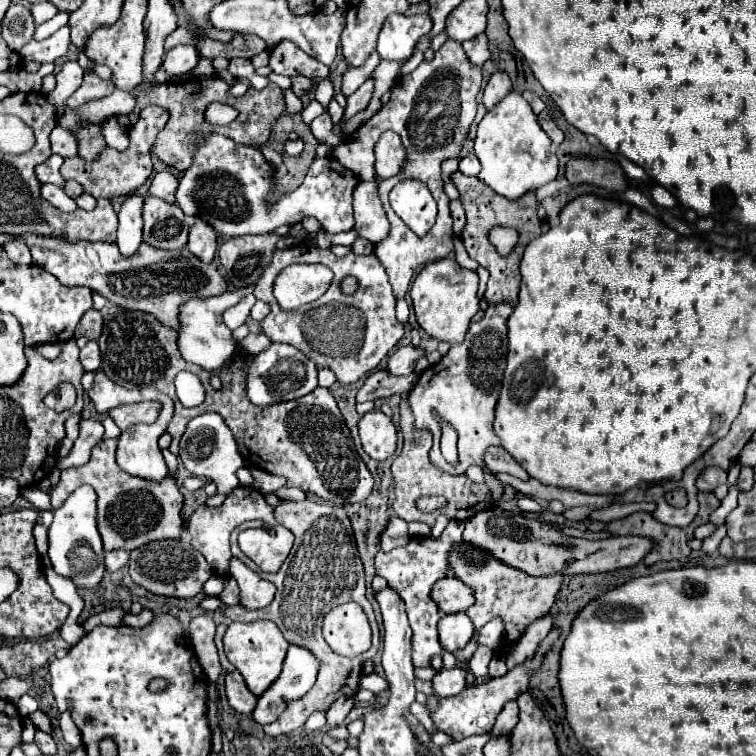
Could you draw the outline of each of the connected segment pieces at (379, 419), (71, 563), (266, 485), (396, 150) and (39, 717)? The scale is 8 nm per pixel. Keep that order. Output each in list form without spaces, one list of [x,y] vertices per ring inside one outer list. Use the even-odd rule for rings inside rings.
[[[370,411],[358,421],[358,431],[364,451],[376,459],[384,461],[396,451],[396,427],[390,417],[382,411]]]
[[[78,487],[60,509],[54,511],[54,521],[48,531],[48,557],[52,563],[52,569],[62,575],[72,579],[72,583],[78,589],[98,589],[106,571],[104,565],[104,549],[102,549],[102,539],[96,527],[96,493],[94,489],[84,489]]]
[[[252,467],[250,471],[252,471],[252,475],[254,475],[254,487],[256,487],[258,491],[262,491],[264,495],[268,495],[268,493],[272,493],[272,491],[278,491],[280,487],[286,485],[286,479],[282,479],[282,477],[278,477],[278,475],[270,475],[270,473],[266,473],[266,471],[258,469],[258,467]]]
[[[386,133],[374,147],[376,151],[376,173],[378,179],[386,179],[397,175],[406,163],[406,147],[400,141],[398,133]]]
[[[42,709],[34,711],[34,713],[30,715],[30,719],[32,719],[32,723],[36,725],[36,729],[40,729],[40,731],[44,731],[44,733],[52,733],[54,723],[52,723],[52,719],[50,719]]]

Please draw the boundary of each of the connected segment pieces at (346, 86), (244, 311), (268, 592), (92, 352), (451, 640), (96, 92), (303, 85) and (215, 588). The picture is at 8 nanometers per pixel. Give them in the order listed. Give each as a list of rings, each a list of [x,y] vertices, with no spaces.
[[[374,51],[372,57],[370,57],[362,67],[358,67],[358,69],[350,67],[350,69],[344,73],[344,79],[342,79],[342,93],[344,93],[346,97],[350,97],[350,95],[370,77],[370,71],[372,71],[378,63],[380,63],[380,55]]]
[[[250,293],[250,295],[242,297],[240,303],[228,307],[224,311],[224,323],[226,323],[226,327],[228,329],[238,329],[240,325],[244,325],[246,319],[248,319],[248,315],[250,315],[250,309],[254,307],[254,303],[256,303],[256,297]]]
[[[234,557],[230,561],[230,575],[238,581],[240,599],[242,599],[242,605],[248,611],[262,609],[262,607],[270,605],[270,601],[274,597],[274,591],[276,591],[276,587],[270,581],[260,579],[258,573],[248,569],[242,561],[238,561]]]
[[[96,341],[86,343],[86,347],[80,351],[80,361],[86,371],[96,371],[100,367],[100,351]]]
[[[466,613],[444,615],[438,623],[438,635],[440,635],[442,649],[452,651],[452,653],[462,649],[472,639],[474,631],[476,631],[474,623],[470,621]]]
[[[94,72],[89,73],[89,76],[92,79],[84,79],[80,89],[76,89],[76,93],[72,97],[68,97],[66,105],[70,109],[78,109],[80,105],[84,105],[84,103],[88,103],[92,99],[102,99],[102,97],[110,95],[116,89],[116,85],[112,81],[104,81]]]
[[[292,77],[292,91],[298,97],[302,97],[306,91],[310,91],[310,87],[312,87],[312,79],[308,79],[308,77]]]
[[[212,577],[210,581],[204,583],[203,593],[206,596],[218,596],[222,592],[222,587],[224,587],[224,579],[216,579],[216,577]]]

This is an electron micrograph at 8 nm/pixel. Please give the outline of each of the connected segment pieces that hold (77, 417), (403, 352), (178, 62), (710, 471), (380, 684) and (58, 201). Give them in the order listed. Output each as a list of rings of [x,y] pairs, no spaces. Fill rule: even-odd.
[[[73,414],[67,419],[65,423],[66,437],[72,441],[76,440],[79,435],[79,423],[81,419],[81,414]]]
[[[412,345],[408,347],[400,347],[398,351],[394,351],[388,359],[388,365],[386,365],[386,371],[390,375],[396,375],[396,377],[404,377],[404,375],[410,375],[414,371],[414,365],[416,365],[416,359],[420,359],[424,355],[424,349],[414,349]]]
[[[176,45],[164,55],[164,71],[168,77],[178,77],[184,73],[190,73],[198,63],[198,49],[196,45]]]
[[[708,467],[700,477],[698,477],[698,489],[700,491],[714,491],[718,485],[726,483],[726,471],[720,467]]]
[[[364,675],[360,687],[370,689],[372,693],[382,693],[382,691],[390,689],[390,683],[384,677],[378,677],[378,675]]]
[[[42,185],[40,193],[42,193],[42,197],[44,197],[46,201],[50,201],[54,207],[58,207],[58,209],[62,209],[62,211],[74,211],[74,209],[76,209],[74,199],[70,199],[70,197],[68,197],[60,187],[56,187],[56,185]]]

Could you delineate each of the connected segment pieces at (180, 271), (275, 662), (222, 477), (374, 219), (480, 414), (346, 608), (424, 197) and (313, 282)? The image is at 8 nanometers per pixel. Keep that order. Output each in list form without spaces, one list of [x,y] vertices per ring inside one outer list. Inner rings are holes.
[[[22,235],[32,251],[32,263],[46,267],[66,287],[86,285],[122,309],[144,311],[158,323],[180,331],[180,307],[192,297],[214,297],[228,291],[226,277],[216,261],[196,267],[194,255],[188,249],[164,251],[142,243],[136,255],[124,257],[114,243],[66,243],[52,237]]]
[[[232,621],[224,635],[224,653],[226,653],[228,661],[242,673],[248,689],[256,697],[262,695],[262,691],[266,691],[268,685],[272,685],[274,679],[280,675],[286,651],[288,651],[288,643],[282,637],[282,631],[270,621],[262,621],[262,623]]]
[[[204,413],[200,417],[194,417],[180,441],[180,453],[178,453],[182,465],[196,477],[208,477],[218,485],[218,493],[228,495],[238,487],[236,471],[244,467],[244,459],[238,451],[238,443],[228,429],[228,425],[220,419],[218,413]]]
[[[360,181],[354,191],[354,231],[358,237],[378,245],[390,233],[390,223],[386,219],[386,211],[378,199],[376,181]]]
[[[504,303],[500,307],[488,307],[486,315],[470,323],[466,339],[450,347],[450,351],[442,357],[440,363],[430,365],[410,391],[410,407],[414,413],[414,425],[418,429],[428,429],[434,437],[434,445],[430,449],[430,463],[448,475],[464,475],[470,465],[482,467],[488,471],[484,463],[484,455],[488,447],[498,445],[498,437],[494,433],[494,413],[496,403],[502,389],[502,377],[506,369],[506,353],[508,353],[508,327],[506,321],[512,313],[512,307]],[[432,411],[438,411],[442,419],[446,419],[456,431],[460,439],[460,465],[450,467],[440,455],[440,427],[432,417]]]
[[[344,603],[334,607],[324,617],[324,639],[326,643],[344,657],[358,657],[370,649],[370,625],[356,603]]]
[[[406,179],[400,181],[390,191],[390,205],[394,213],[416,233],[426,235],[436,219],[436,201],[428,187],[420,181]]]
[[[290,265],[276,277],[274,297],[283,310],[297,310],[324,295],[332,277],[324,265]]]

